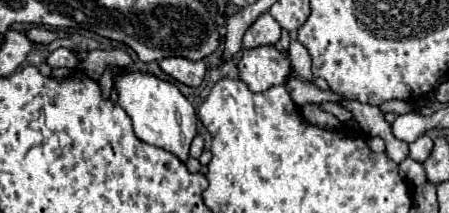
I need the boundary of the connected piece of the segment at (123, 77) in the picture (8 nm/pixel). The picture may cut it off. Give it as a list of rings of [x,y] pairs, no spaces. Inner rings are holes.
[[[122,68],[114,76],[114,88],[118,92],[120,106],[132,118],[136,136],[152,146],[176,154],[182,162],[186,162],[190,142],[196,136],[196,112],[194,106],[182,96],[182,92],[172,82],[160,80],[150,72],[122,70]]]

